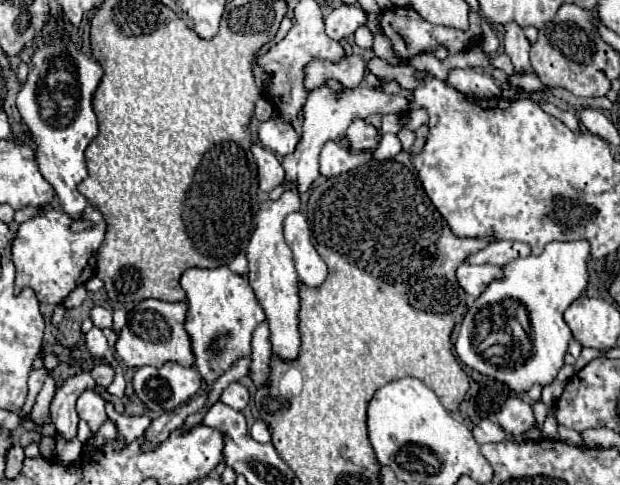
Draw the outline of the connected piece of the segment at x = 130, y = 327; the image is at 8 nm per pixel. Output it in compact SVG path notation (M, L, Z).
M145 299L137 303L129 313L127 313L127 325L121 329L119 339L117 339L117 353L123 365L137 369L145 365L161 367L167 361L179 363L183 367L193 367L195 365L195 353L191 351L191 337L187 335L183 323L187 315L187 303L167 303L159 299Z

